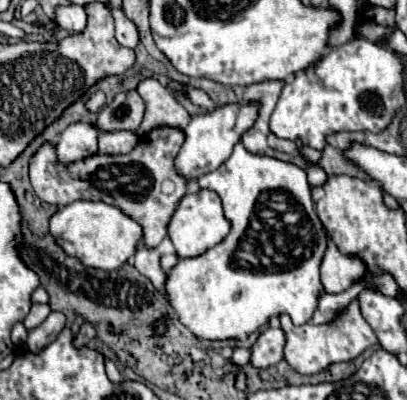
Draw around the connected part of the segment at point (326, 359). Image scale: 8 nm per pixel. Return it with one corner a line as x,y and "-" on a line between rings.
358,299
350,301
348,307
338,317
334,317
330,323
324,323
318,327
312,323
304,323
304,325
296,327
288,315
280,315
280,327
286,333
284,359
290,363
292,369
296,369
298,373
304,373
304,375
318,373
318,371
326,369
330,363
352,361
354,357
358,357
362,351
366,351
368,347
372,347
376,343
374,331
368,327
368,323
364,323
364,319
360,315

